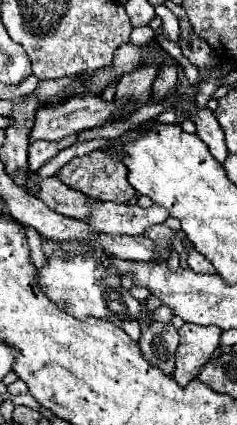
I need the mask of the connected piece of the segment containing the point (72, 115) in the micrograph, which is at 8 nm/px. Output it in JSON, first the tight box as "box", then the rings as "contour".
{"box":[31,96,115,140],"contour":[[[99,96],[71,98],[57,108],[41,106],[31,130],[33,140],[61,140],[67,134],[101,126],[115,112],[115,102],[105,104]]]}

